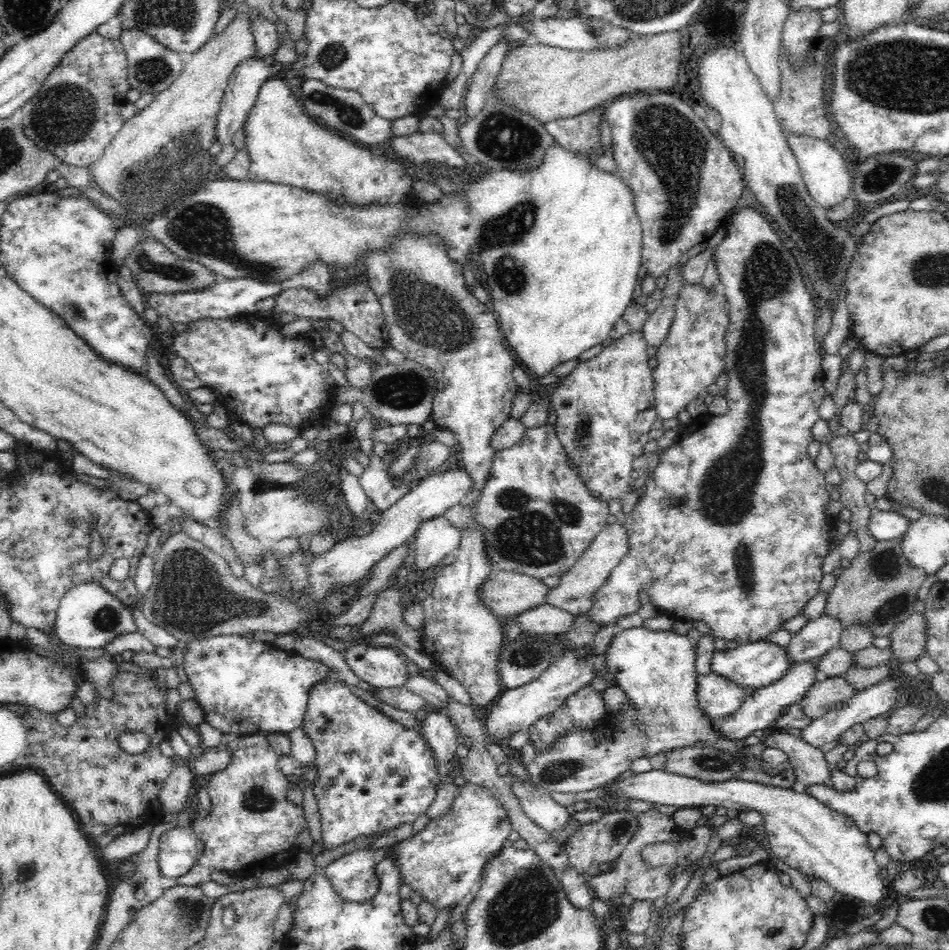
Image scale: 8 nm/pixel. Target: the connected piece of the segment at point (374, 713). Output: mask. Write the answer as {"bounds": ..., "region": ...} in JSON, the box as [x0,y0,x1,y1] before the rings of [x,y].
{"bounds":[300,680,439,851],"region":[[[322,680],[322,682],[318,682],[310,691],[305,719],[302,726],[300,726],[306,731],[308,739],[312,741],[314,748],[316,748],[316,759],[313,765],[316,765],[318,774],[316,774],[316,786],[314,786],[313,791],[321,816],[322,842],[320,845],[324,851],[328,850],[328,848],[336,848],[341,844],[346,844],[346,842],[354,840],[357,836],[377,834],[379,838],[385,832],[400,826],[403,822],[413,824],[422,813],[426,813],[429,809],[437,793],[435,786],[439,782],[434,752],[427,746],[425,738],[421,736],[421,731],[418,728],[404,728],[401,724],[392,722],[381,710],[373,709],[368,703],[352,694],[349,689],[350,686],[344,685],[342,681],[330,682],[330,680]]]}

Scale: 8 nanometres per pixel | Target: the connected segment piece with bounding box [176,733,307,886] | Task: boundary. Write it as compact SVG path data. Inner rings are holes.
M256 733L240 736L238 748L234 750L231 764L224 770L211 774L206 787L210 800L210 812L205 817L192 820L192 830L198 839L204 842L204 852L199 854L195 865L184 876L177 878L176 884L201 886L210 882L212 870L228 871L243 877L257 877L266 869L284 867L300 848L294 844L298 832L306 828L306 818L301 805L294 805L286 799L290 790L290 782L278 768L279 756L270 747L266 734Z

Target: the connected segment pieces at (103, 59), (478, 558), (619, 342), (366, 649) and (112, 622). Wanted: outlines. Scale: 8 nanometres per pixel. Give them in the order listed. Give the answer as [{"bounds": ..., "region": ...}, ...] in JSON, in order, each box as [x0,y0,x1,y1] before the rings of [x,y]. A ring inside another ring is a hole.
[{"bounds":[21,32,131,168],"region":[[[96,32],[87,35],[62,56],[44,80],[36,96],[32,96],[22,106],[21,125],[24,127],[24,136],[34,141],[40,151],[52,152],[52,155],[63,164],[89,168],[102,157],[104,150],[112,143],[124,124],[125,120],[118,112],[128,103],[126,93],[131,89],[128,68],[126,51],[118,39],[102,37]]]},{"bounds":[422,524,506,706],"region":[[[479,524],[461,531],[461,543],[455,553],[457,559],[437,573],[435,583],[427,592],[426,599],[422,598],[424,608],[425,628],[422,636],[422,651],[434,662],[438,662],[443,671],[454,677],[466,689],[472,702],[478,706],[490,706],[500,694],[504,686],[500,683],[499,660],[506,643],[506,622],[504,618],[496,617],[488,607],[481,603],[479,588],[486,577],[494,570],[493,565],[486,556],[484,548],[484,535],[479,530]]]},{"bounds":[551,331,657,502],"region":[[[643,331],[628,332],[616,340],[609,340],[603,350],[587,361],[579,363],[572,372],[561,378],[552,392],[551,405],[558,415],[555,433],[567,450],[570,466],[577,470],[588,492],[610,502],[624,495],[632,481],[632,462],[642,455],[644,444],[650,439],[648,432],[657,420],[655,410],[655,380],[648,365],[647,342]]]},{"bounds":[344,644,409,688],"region":[[[354,644],[354,646],[346,648],[344,654],[348,668],[356,674],[356,677],[358,677],[360,681],[367,683],[372,686],[372,688],[405,687],[409,673],[404,660],[402,660],[402,653],[394,647],[388,650],[388,648],[374,648],[374,646],[368,645],[369,644]]]},{"bounds":[51,582,137,649],"region":[[[90,582],[76,584],[60,601],[51,639],[70,647],[104,649],[112,640],[123,634],[137,632],[133,618],[134,609],[135,605],[122,604],[99,584]]]}]

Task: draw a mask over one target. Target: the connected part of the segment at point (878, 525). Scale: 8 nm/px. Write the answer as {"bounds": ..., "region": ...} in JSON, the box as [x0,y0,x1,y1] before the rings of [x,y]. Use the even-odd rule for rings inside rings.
{"bounds":[868,508,912,541],"region":[[[874,508],[868,521],[868,532],[878,541],[900,539],[911,524],[912,521],[900,513]]]}

